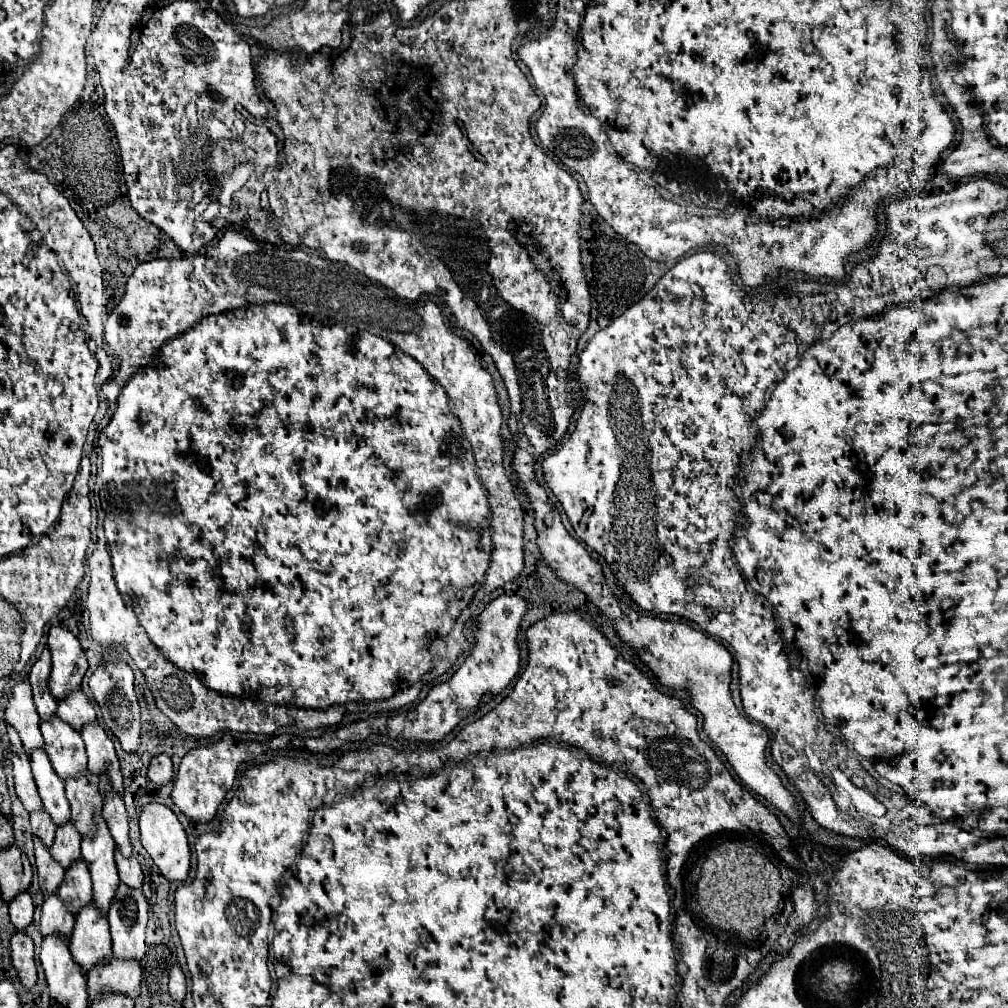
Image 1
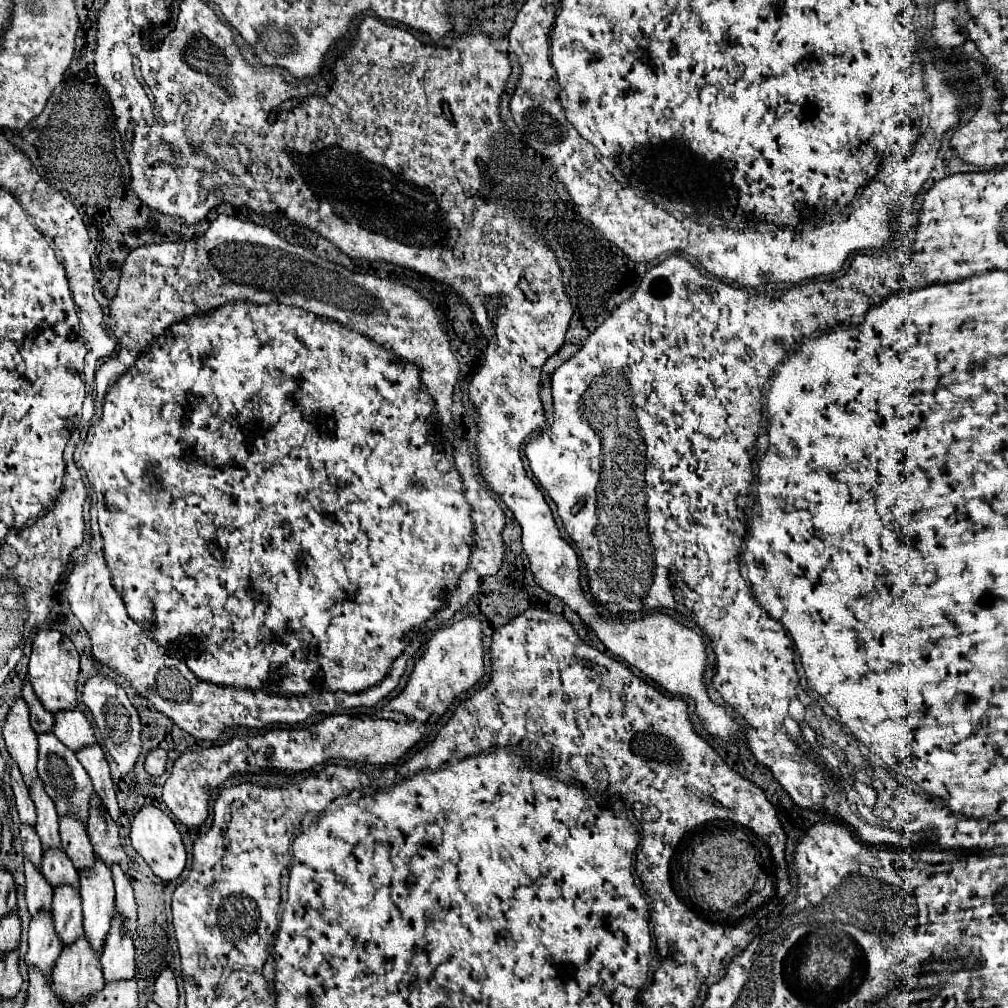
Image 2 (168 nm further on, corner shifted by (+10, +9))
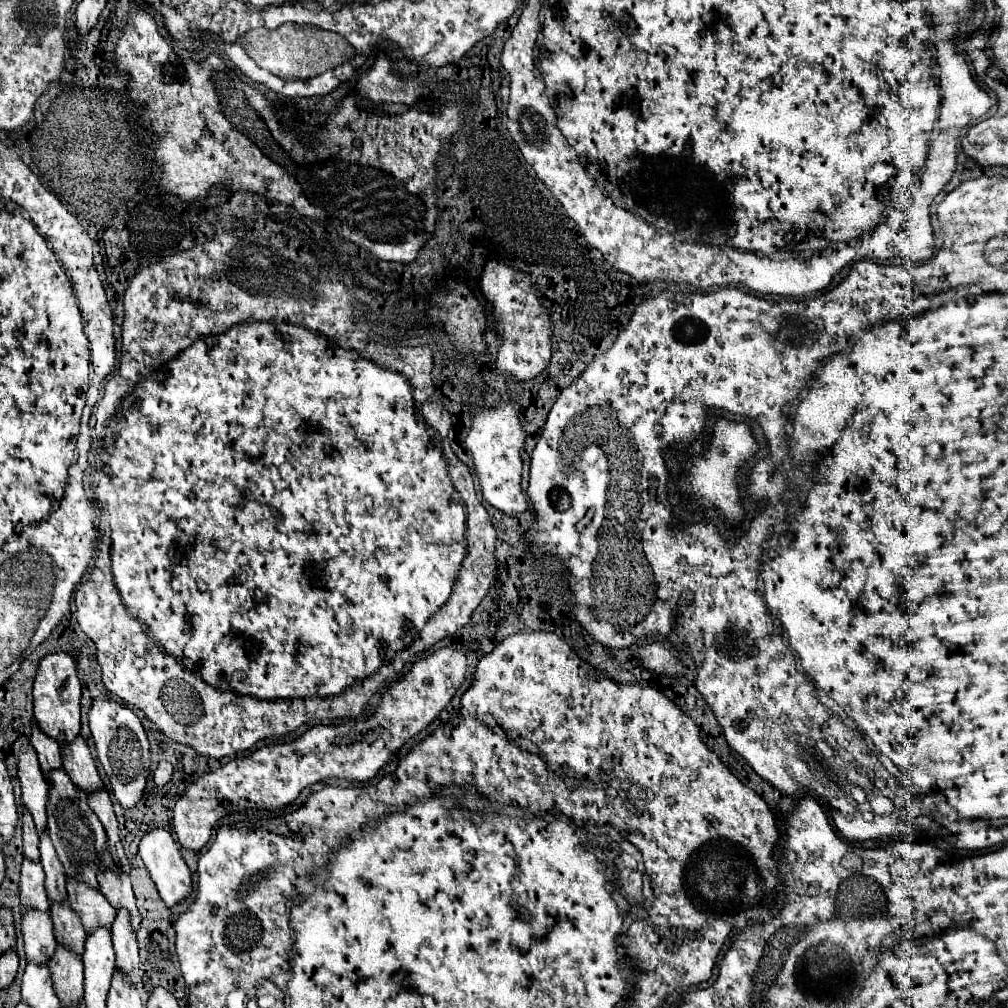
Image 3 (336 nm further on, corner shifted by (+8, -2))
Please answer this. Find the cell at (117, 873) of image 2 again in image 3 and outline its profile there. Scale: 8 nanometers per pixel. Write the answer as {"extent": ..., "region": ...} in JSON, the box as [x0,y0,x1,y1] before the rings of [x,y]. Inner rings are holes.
{"extent":[111,910,139,984],"region":[[[117,910],[115,922],[111,926],[113,948],[117,954],[117,970],[125,972],[133,984],[139,984],[139,954],[137,954],[137,934],[129,924],[129,910]]]}

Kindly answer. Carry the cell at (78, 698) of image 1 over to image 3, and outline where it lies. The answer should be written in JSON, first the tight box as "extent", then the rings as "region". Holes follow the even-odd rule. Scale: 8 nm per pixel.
{"extent":[61,736,103,792],"region":[[[77,736],[71,744],[61,746],[61,760],[73,784],[77,784],[81,790],[91,792],[91,790],[103,788],[101,776],[97,772],[91,750],[83,736]]]}

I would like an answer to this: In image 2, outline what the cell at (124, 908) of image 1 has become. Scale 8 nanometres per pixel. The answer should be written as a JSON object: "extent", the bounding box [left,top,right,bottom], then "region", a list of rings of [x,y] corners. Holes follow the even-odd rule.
{"extent":[101,913,135,983],"region":[[[115,913],[111,931],[107,935],[103,955],[101,955],[105,983],[113,983],[121,979],[135,979],[133,939],[121,929],[121,923],[123,919],[119,919],[119,913]]]}

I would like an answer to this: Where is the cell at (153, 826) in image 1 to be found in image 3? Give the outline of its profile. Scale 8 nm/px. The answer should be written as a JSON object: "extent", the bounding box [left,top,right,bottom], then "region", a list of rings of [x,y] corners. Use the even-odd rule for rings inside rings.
{"extent":[137,828,191,908],"region":[[[153,828],[153,830],[149,830],[141,838],[137,854],[141,856],[145,868],[149,870],[151,880],[155,882],[155,886],[157,886],[163,902],[167,904],[167,908],[175,906],[177,902],[181,902],[185,896],[191,894],[191,872],[189,872],[185,860],[181,858],[179,844],[175,842],[175,838],[171,836],[169,830],[165,830],[165,828]]]}

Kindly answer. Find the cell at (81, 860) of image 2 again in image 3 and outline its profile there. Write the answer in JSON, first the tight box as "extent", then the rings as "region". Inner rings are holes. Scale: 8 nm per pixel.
{"extent":[67,878,117,932],"region":[[[69,878],[67,892],[69,892],[69,904],[81,916],[81,922],[87,932],[97,926],[113,924],[117,910],[113,910],[113,906],[109,906],[107,898],[101,894],[99,888],[91,888],[89,884]]]}

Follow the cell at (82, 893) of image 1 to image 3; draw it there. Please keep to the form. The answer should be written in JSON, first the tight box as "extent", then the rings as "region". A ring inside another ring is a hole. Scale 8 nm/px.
{"extent":[49,944,83,1006],"region":[[[59,944],[53,958],[49,960],[53,984],[61,1006],[79,1002],[83,998],[83,958],[69,946]]]}

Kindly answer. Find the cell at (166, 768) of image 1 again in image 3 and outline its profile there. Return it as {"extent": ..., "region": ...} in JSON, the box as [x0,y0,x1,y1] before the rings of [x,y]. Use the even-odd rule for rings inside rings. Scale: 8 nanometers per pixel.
{"extent":[153,762,173,786],"region":[[[159,762],[153,772],[153,782],[157,786],[165,786],[171,780],[171,774],[173,774],[173,766],[169,762]]]}

